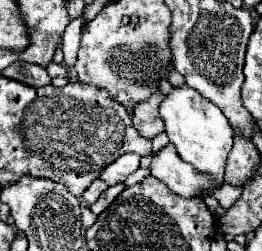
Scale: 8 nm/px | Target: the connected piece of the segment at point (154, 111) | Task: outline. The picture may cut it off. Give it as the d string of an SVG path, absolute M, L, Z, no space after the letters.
M153 94L153 98L147 98L145 102L141 102L141 106L137 106L137 110L131 110L131 120L133 126L137 128L137 132L143 138L155 138L157 134L161 134L165 130L161 118L159 118L159 102L163 100L163 94Z

